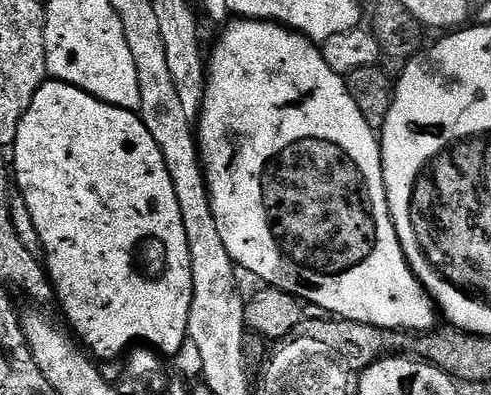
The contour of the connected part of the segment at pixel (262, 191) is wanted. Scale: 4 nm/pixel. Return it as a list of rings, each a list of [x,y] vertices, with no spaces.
[[[233,19],[224,26],[225,29],[221,33],[221,38],[217,41],[217,46],[213,49],[213,54],[207,57],[207,76],[205,79],[205,98],[203,99],[203,107],[199,124],[195,129],[195,136],[199,146],[199,160],[201,168],[205,171],[205,186],[209,188],[209,198],[211,199],[211,211],[215,215],[215,227],[219,227],[219,236],[222,237],[223,243],[227,246],[227,255],[231,255],[234,266],[246,269],[249,273],[254,273],[266,286],[282,289],[287,291],[291,296],[300,299],[302,302],[310,301],[313,305],[318,305],[322,309],[322,314],[332,315],[334,318],[342,321],[354,321],[355,323],[363,323],[364,325],[374,325],[376,329],[396,329],[398,331],[408,331],[410,333],[428,333],[438,328],[439,310],[433,304],[433,298],[429,292],[419,283],[419,279],[411,271],[411,267],[405,258],[403,247],[399,243],[399,235],[395,231],[395,223],[391,219],[391,211],[387,203],[387,191],[385,190],[385,180],[383,179],[383,163],[381,162],[381,142],[378,134],[367,123],[367,119],[363,119],[363,111],[359,111],[359,107],[355,107],[355,99],[351,99],[349,87],[346,78],[342,74],[331,71],[331,67],[327,67],[327,59],[323,59],[318,42],[309,40],[303,33],[297,32],[296,29],[289,29],[286,25],[279,25],[275,21],[255,21],[252,19]]]

